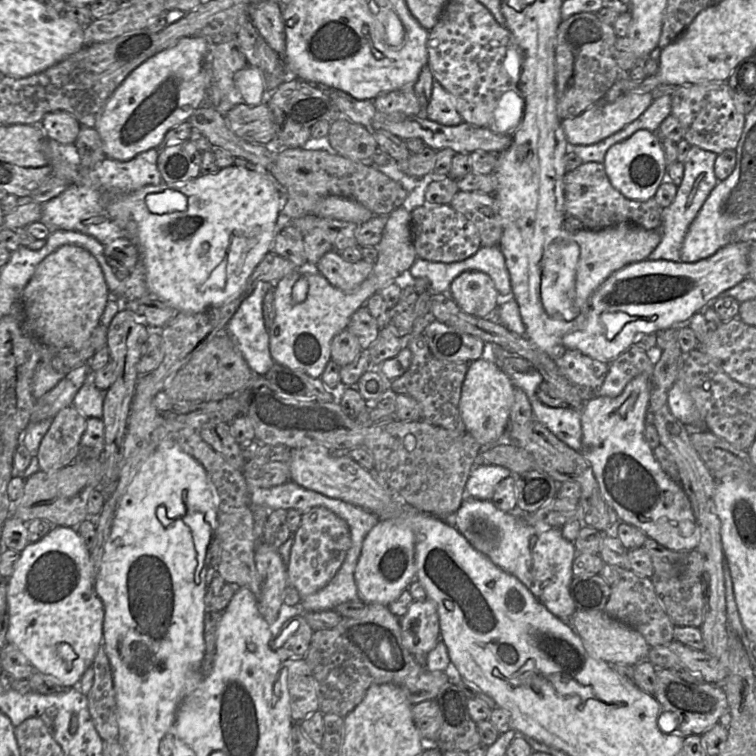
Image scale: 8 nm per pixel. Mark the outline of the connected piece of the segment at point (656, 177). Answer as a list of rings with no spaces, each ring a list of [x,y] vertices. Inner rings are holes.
[[[638,130],[631,137],[612,145],[603,162],[612,186],[630,200],[654,198],[659,186],[667,179],[668,166],[657,133]]]

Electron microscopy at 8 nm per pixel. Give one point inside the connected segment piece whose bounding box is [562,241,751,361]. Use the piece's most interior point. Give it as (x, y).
(645, 297)

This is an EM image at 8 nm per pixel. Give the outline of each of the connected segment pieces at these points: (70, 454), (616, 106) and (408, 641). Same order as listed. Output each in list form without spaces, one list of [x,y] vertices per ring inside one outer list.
[[[73,406],[59,411],[36,453],[40,471],[55,472],[73,463],[86,430],[86,420]]]
[[[650,92],[624,93],[613,102],[601,100],[578,116],[561,120],[566,140],[569,145],[591,145],[598,143],[639,118],[652,104],[653,100]]]
[[[428,598],[414,600],[399,623],[403,645],[415,658],[423,659],[440,640],[436,604]]]

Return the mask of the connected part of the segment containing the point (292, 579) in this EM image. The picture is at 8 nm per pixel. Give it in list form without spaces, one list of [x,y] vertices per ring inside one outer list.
[[[314,507],[302,515],[301,524],[294,533],[294,542],[291,547],[290,561],[287,565],[288,583],[295,587],[301,599],[316,593],[325,587],[336,575],[343,564],[347,552],[352,544],[350,529],[345,520],[325,507]]]

